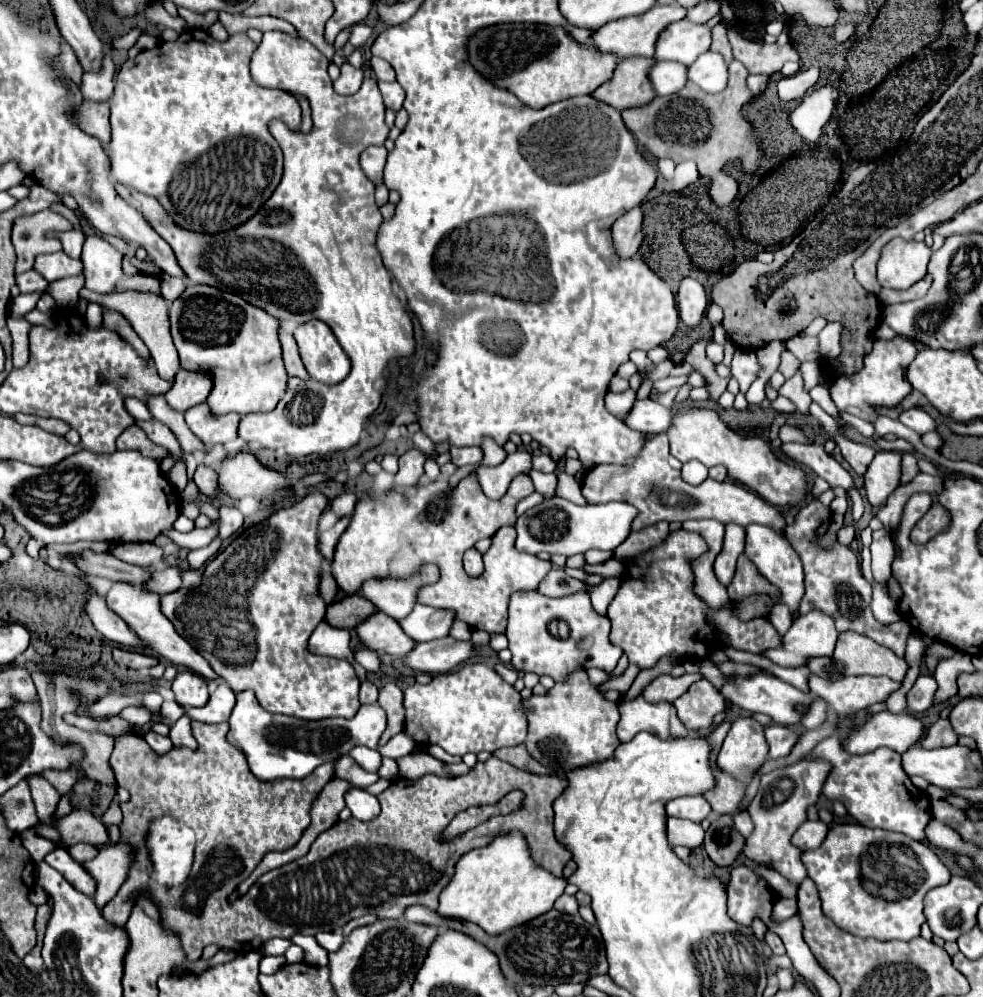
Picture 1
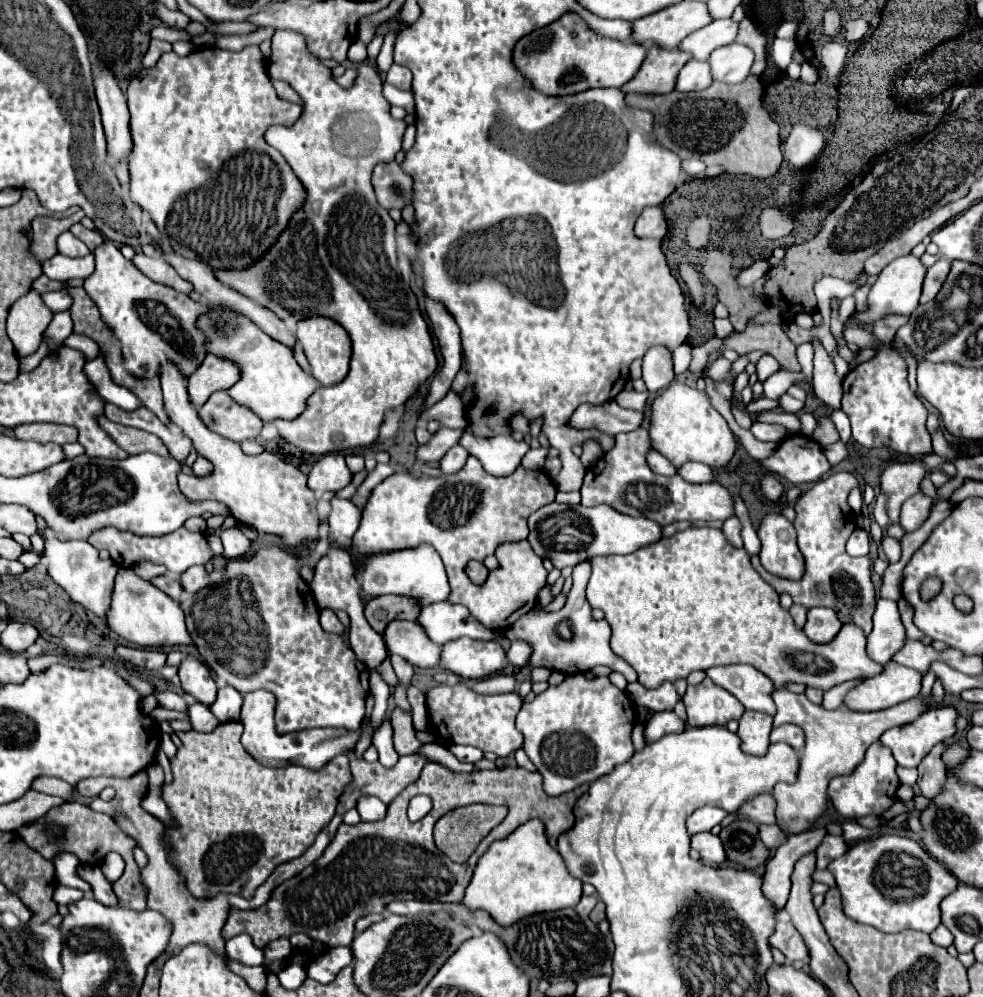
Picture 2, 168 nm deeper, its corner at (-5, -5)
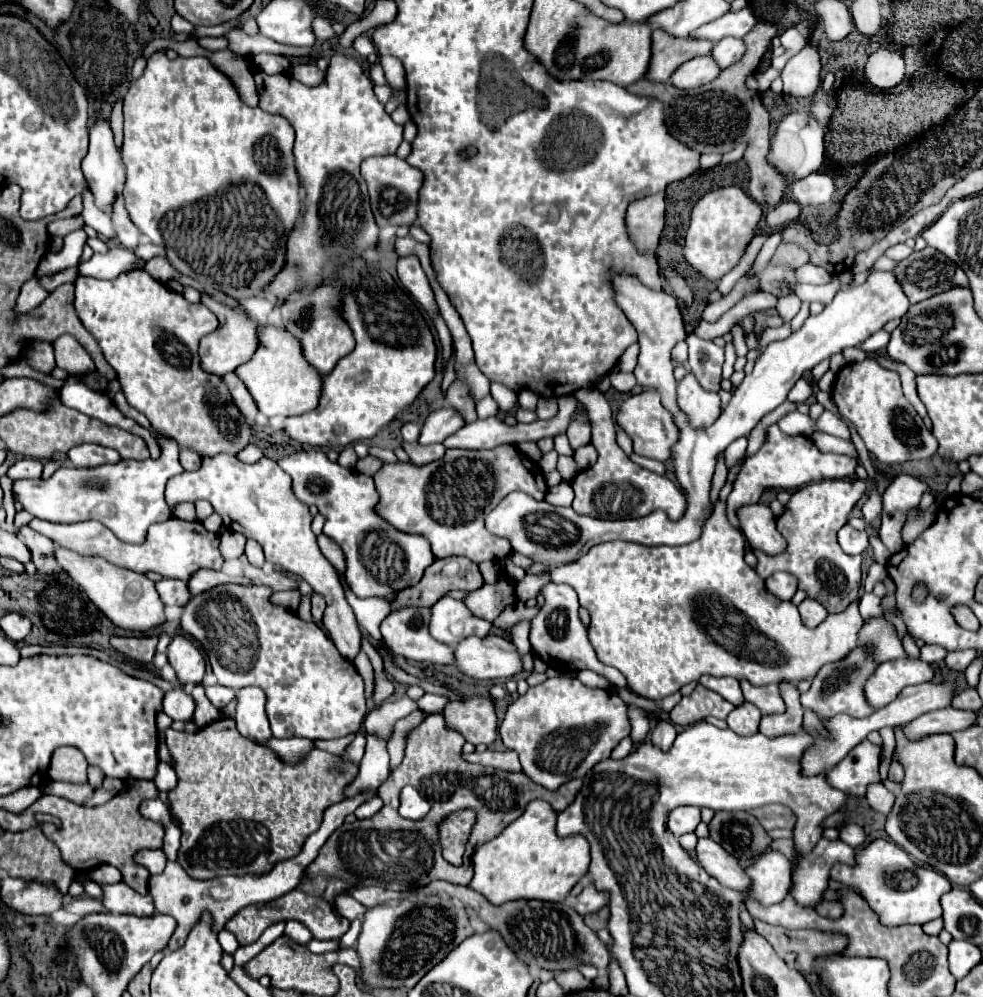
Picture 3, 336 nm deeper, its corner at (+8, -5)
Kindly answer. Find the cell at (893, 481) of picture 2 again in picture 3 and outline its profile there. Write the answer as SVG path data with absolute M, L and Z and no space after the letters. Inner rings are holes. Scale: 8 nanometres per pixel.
M899 474L883 492L879 538L891 554L897 554L903 548L901 528L905 522L905 512L921 502L921 494L925 490L929 490L927 482L921 482L917 476L911 474Z

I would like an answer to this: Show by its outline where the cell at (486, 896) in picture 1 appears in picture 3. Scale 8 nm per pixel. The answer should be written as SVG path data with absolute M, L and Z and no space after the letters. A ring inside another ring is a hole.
M533 800L519 820L475 850L471 890L481 892L493 906L519 898L563 902L569 890L587 874L591 858L589 844L583 836L559 838L555 834L555 820L557 812L545 800Z

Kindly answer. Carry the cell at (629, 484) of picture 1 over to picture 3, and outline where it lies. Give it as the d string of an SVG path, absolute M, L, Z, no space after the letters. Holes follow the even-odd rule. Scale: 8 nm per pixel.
M595 388L579 390L575 394L587 408L593 420L593 440L591 444L597 448L597 462L585 470L581 470L569 484L575 492L573 510L579 514L589 514L593 518L605 520L621 520L621 518L639 518L651 514L655 510L663 510L671 520L683 518L687 510L687 496L685 492L665 476L659 476L651 470L641 468L635 464L617 444L617 426L611 416L611 408L603 394Z

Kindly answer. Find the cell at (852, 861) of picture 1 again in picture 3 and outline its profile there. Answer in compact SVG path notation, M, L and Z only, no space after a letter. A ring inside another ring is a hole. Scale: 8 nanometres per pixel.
M881 838L857 850L855 864L835 864L831 868L831 878L839 880L851 890L857 890L879 916L879 922L891 928L903 924L925 924L939 918L939 898L951 890L951 884L943 874L935 872L933 868L917 866L903 848Z

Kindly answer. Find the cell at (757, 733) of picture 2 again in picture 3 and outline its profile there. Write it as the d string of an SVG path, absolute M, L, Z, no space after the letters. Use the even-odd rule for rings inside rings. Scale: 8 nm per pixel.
M745 702L743 706L737 706L729 716L727 716L727 724L735 734L741 736L751 736L757 732L759 728L759 720L761 720L761 712L757 706Z

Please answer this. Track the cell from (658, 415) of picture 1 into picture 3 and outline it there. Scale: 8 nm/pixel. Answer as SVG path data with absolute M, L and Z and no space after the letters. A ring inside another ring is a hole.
M569 396L569 398L559 398L559 412L549 418L549 420L535 420L531 424L517 424L517 426L507 426L505 422L501 422L499 418L477 418L475 422L469 422L465 424L459 432L455 432L453 436L449 436L443 444L447 448L469 448L469 450L487 450L487 448L495 448L495 446L501 446L501 444L509 444L509 442L537 442L545 436L557 436L557 434L563 434L567 432L573 416L581 414L585 410L585 406L575 398L575 396Z

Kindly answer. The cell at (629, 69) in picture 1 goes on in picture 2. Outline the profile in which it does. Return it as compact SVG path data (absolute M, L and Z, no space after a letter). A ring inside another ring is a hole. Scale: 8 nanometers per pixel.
M652 46L648 50L648 62L644 62L640 74L628 82L622 90L640 94L668 94L676 86L678 72L692 58L684 50L666 50L662 46Z

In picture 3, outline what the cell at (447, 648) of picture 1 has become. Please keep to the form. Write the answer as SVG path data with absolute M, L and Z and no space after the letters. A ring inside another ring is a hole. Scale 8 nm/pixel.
M469 636L455 646L455 666L475 678L511 678L521 670L521 656L503 636Z

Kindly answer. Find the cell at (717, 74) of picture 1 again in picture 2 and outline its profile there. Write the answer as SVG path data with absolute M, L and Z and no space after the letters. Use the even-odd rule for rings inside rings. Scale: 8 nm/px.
M728 44L714 50L708 58L712 66L714 80L738 84L750 76L750 66L754 62L754 52L744 44Z

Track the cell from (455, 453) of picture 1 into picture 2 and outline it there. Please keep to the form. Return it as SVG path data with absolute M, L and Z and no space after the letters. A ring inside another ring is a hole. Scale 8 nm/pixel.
M456 444L456 446L452 446L452 448L442 456L442 460L438 462L438 464L440 464L438 468L440 468L444 474L454 474L456 470L460 470L460 468L464 466L466 458L468 458L468 452L466 452L460 444Z

